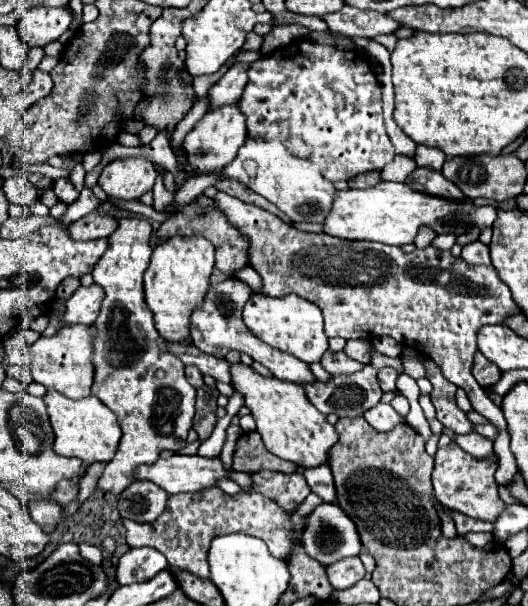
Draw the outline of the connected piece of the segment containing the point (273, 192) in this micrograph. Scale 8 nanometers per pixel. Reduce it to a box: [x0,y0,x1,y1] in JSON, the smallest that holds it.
[218,139,336,223]

